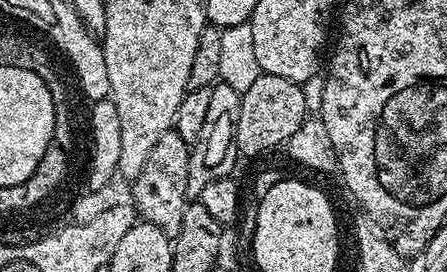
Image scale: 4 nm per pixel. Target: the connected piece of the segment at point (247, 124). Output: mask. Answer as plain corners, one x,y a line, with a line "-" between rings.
260,73
254,81
253,87
249,87
241,95
241,115
237,119
237,131
235,132
235,147
240,154
247,157
255,157
258,153
267,153
286,143
290,136
303,125
309,117
307,112
307,97
303,94
304,86
297,81
281,79
281,75
269,75

